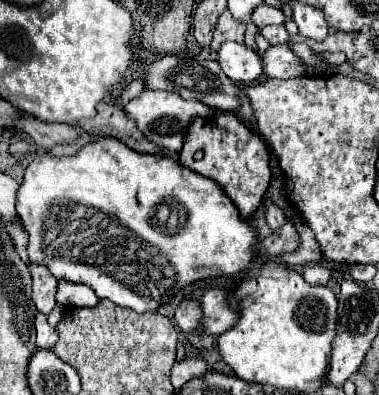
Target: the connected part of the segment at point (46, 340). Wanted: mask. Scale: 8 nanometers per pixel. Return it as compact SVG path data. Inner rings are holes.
M38 313L34 323L36 323L36 333L38 333L38 337L36 337L36 345L38 345L38 347L54 347L56 341L58 341L58 333L56 333L54 327L48 325L46 315Z

